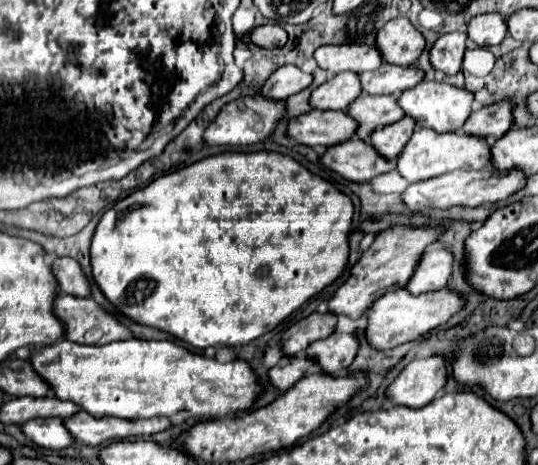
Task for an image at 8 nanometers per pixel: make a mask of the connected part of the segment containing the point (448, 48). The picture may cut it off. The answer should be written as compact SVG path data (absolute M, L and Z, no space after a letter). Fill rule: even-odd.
M445 33L431 47L431 63L435 69L441 69L445 75L455 75L461 71L463 53L465 53L465 33Z

